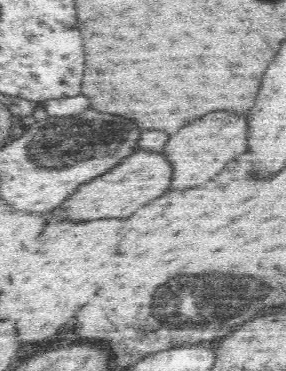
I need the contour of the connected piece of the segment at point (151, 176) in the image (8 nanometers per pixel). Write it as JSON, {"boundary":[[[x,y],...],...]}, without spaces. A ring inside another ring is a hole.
{"boundary":[[[138,150],[129,157],[122,159],[111,173],[105,173],[103,177],[97,177],[95,181],[89,181],[87,185],[81,185],[63,205],[53,209],[51,213],[45,213],[43,217],[49,221],[53,215],[63,217],[67,221],[91,221],[91,219],[103,219],[103,217],[129,217],[133,215],[141,205],[149,203],[151,199],[161,197],[169,183],[171,183],[171,165],[161,153],[147,153]]]}

